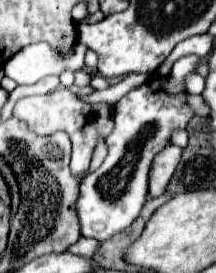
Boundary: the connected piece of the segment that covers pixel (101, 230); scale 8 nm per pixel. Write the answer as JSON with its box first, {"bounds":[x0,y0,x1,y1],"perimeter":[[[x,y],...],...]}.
{"bounds":[75,56,197,240],"perimeter":[[[197,56],[179,58],[167,78],[147,80],[115,104],[115,126],[107,136],[107,158],[95,172],[89,172],[83,178],[75,202],[83,236],[107,240],[125,230],[139,216],[139,210],[147,200],[147,178],[155,154],[169,144],[169,136],[175,128],[185,128],[193,118],[193,112],[185,102],[183,78],[195,72],[197,64]]]}

